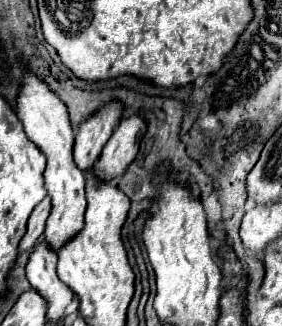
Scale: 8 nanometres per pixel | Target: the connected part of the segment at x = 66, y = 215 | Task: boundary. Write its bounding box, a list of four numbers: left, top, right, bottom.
[16,74,86,252]

